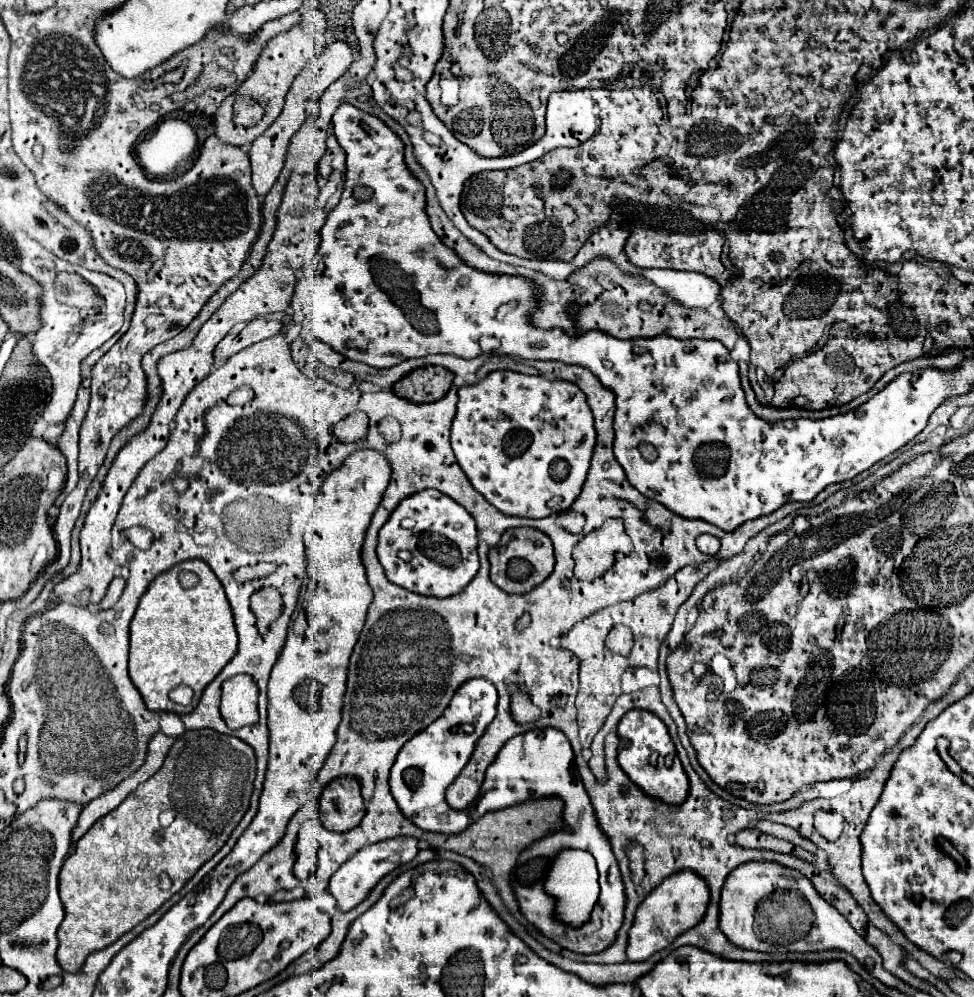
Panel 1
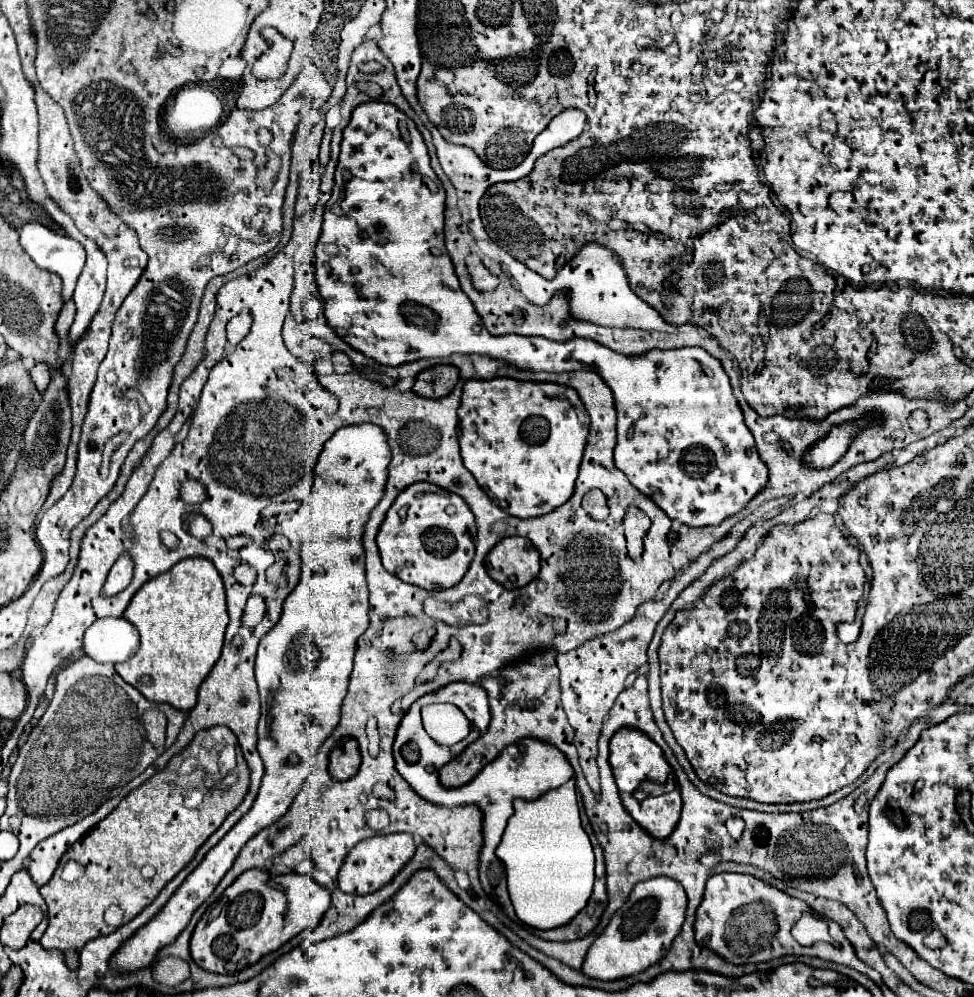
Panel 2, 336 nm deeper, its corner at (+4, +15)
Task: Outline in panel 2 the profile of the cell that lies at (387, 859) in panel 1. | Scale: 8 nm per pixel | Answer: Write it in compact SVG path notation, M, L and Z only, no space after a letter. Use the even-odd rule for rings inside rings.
M392 833L392 835L374 835L360 841L344 859L338 871L338 887L344 893L368 895L382 889L414 855L416 845L410 833Z

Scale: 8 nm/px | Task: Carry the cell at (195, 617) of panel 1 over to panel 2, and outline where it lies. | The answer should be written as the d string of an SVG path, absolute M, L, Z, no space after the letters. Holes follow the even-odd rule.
M204 557L182 559L164 575L150 579L132 597L124 619L136 625L140 649L132 659L116 665L118 675L134 687L136 677L150 675L152 685L138 685L148 701L190 711L196 705L200 683L220 657L228 625L226 591L212 561Z

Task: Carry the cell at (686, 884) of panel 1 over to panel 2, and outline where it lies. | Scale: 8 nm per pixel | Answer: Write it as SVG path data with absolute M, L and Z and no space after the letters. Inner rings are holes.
M654 877L638 883L628 901L614 913L602 935L588 949L582 965L584 975L596 979L622 979L636 975L654 965L670 949L674 937L680 933L684 923L688 897L684 887L670 877Z

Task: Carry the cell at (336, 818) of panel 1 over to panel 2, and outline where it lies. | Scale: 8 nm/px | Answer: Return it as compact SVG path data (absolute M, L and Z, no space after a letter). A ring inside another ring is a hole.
M348 739L342 747L334 749L330 753L330 775L336 781L346 781L350 777L354 777L360 769L360 751L358 751L358 743L354 739Z

